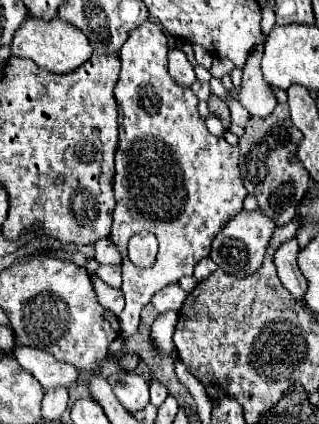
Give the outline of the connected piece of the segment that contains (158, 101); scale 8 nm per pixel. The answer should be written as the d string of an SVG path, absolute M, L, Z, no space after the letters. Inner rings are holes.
M145 22L145 24L141 24L139 28L135 28L131 34L129 34L129 38L127 38L127 42L125 42L125 46L121 48L121 72L119 72L119 82L117 82L117 86L115 86L115 100L117 100L117 108L119 108L119 148L117 148L117 152L115 152L115 180L113 180L113 190L115 190L115 200L117 200L117 204L115 204L115 210L113 210L113 226L111 226L111 242L117 246L117 250L121 252L121 256L123 256L123 266L121 266L121 270L123 270L123 294L125 294L125 300L127 300L127 304L125 304L125 308L123 308L123 312L119 314L119 322L121 322L121 336L123 338L129 338L135 330L137 330L137 324L139 324L139 312L141 312L141 308L153 298L153 294L157 294L161 288L165 288L167 284L171 284L171 282L177 282L179 278L183 278L183 276L193 276L193 266L201 260L201 258L207 258L209 256L209 250L211 250L211 240L217 236L217 232L225 226L225 222L229 220L229 218L233 218L235 214L239 214L241 210L243 210L243 200L245 200L245 196L247 196L247 190L245 190L245 186L243 186L243 182L241 182L241 176L239 176L239 166L237 166L237 156L239 156L239 148L237 146L229 146L227 142L225 142L225 138L217 138L217 136L211 136L211 132L207 130L207 126L205 126L205 122L199 118L199 114L197 114L197 98L193 96L193 92L191 92L191 88L183 88L183 86L177 86L175 82L173 82L173 78L169 76L169 72L167 72L167 38L165 38L165 34L161 32L161 28L155 24L155 22ZM141 230L149 230L151 234L155 234L157 236L157 240L159 240L159 254L157 254L157 260L155 260L155 264L151 266L151 268L139 268L139 266L135 266L135 264L131 264L131 260L129 260L129 256L127 256L127 242L129 242L129 238L131 236L135 236L137 232L141 232Z

